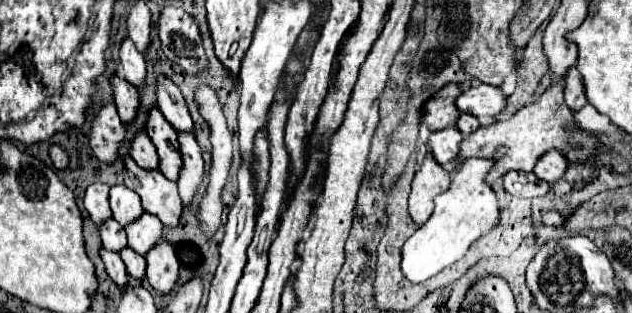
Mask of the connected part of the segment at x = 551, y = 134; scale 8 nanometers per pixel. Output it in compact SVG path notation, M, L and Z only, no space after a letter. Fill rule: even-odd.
M552 83L534 103L522 107L508 121L498 121L490 127L480 127L472 135L468 135L460 147L460 161L466 157L490 157L498 145L506 145L508 155L492 167L492 173L486 177L488 181L496 181L508 171L532 171L536 161L552 149L556 149L570 163L576 163L576 165L594 161L602 151L600 139L594 133L582 131L576 125L574 109L570 109L564 103L564 85L556 85L556 83Z

